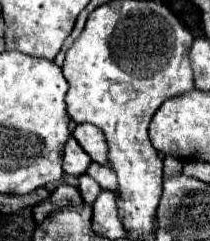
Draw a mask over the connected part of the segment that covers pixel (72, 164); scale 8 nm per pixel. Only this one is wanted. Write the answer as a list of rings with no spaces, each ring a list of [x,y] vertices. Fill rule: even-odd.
[[[69,137],[67,139],[67,145],[65,145],[65,157],[63,157],[63,171],[67,175],[73,175],[73,177],[79,177],[87,171],[91,163],[91,157],[79,147],[79,143]]]

